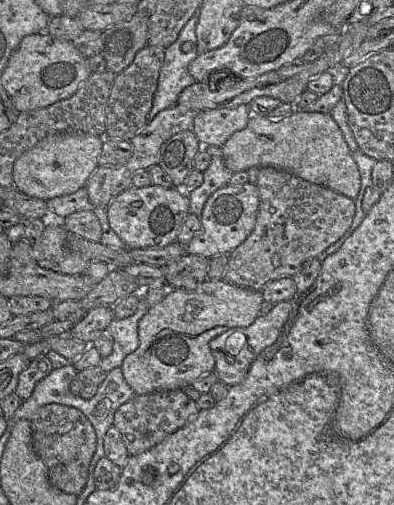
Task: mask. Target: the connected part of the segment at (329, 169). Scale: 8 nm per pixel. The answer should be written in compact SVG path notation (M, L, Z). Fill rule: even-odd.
M296 110L281 120L252 114L247 126L233 133L223 144L222 158L233 173L247 171L251 167L275 167L353 200L361 188L358 166L341 129L329 113Z

